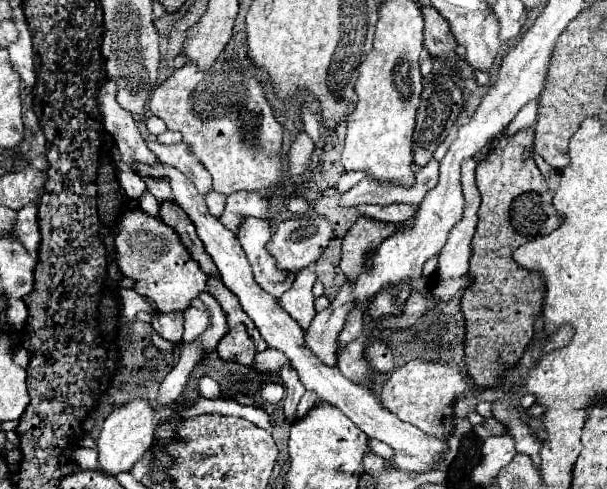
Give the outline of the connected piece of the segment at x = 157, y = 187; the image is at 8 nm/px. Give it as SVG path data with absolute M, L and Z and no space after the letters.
M144 180L146 182L146 188L156 196L156 200L158 202L162 202L162 200L172 200L170 198L170 186L166 184L166 180Z

